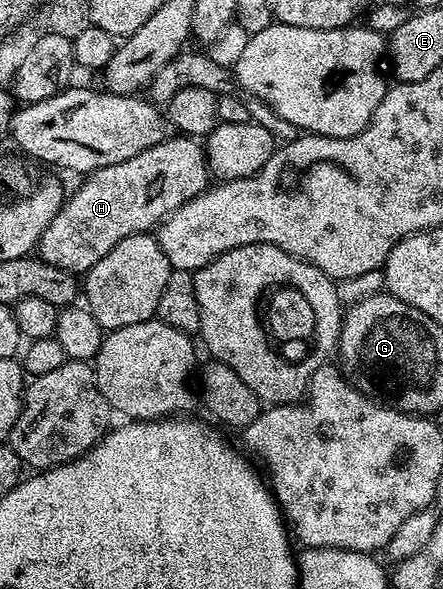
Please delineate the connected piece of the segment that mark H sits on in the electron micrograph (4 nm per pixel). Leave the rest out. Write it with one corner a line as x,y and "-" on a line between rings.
182,133
174,137
161,140
157,145
145,149
145,153
137,153
137,157
129,157
129,161
117,161
117,165
105,165
90,172
84,178
87,180
72,195
70,192
66,196
57,217
49,221
49,229
45,229
45,233
39,239
38,258
72,273
85,273
93,265
97,265
97,261
101,261
101,257
105,257
105,253
109,253
109,249
113,249
117,241
158,228
168,215
185,205
185,201
207,190
211,174
204,144
198,138

